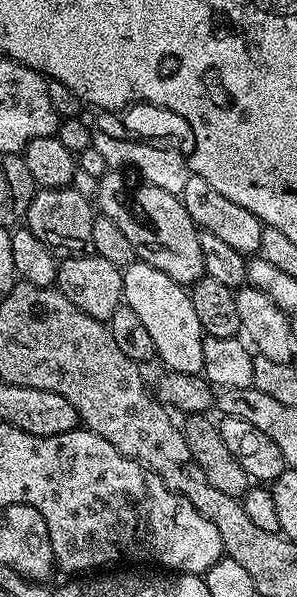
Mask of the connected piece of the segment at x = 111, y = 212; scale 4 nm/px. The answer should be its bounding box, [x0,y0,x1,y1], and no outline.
[96,171,205,286]

